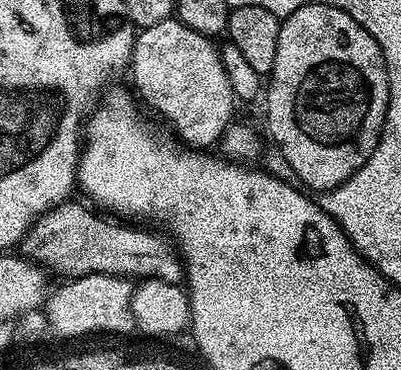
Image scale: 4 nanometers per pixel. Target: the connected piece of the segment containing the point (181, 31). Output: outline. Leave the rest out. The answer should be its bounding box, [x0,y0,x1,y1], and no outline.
[132,16,235,148]

